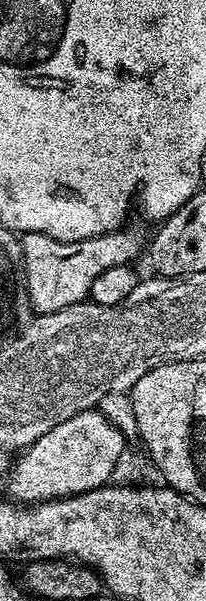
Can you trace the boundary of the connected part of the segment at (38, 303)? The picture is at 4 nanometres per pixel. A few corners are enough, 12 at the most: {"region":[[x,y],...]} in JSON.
{"region":[[138,231],[21,236],[30,306],[83,302],[104,269],[143,254]]}

